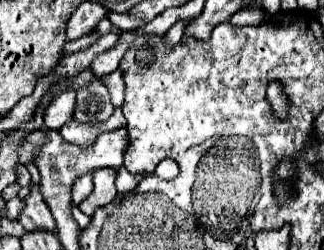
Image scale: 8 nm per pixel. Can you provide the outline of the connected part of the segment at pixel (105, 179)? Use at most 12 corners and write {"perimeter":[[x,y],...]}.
{"perimeter":[[116,169],[94,171],[94,191],[78,209],[86,215],[116,197]]}

